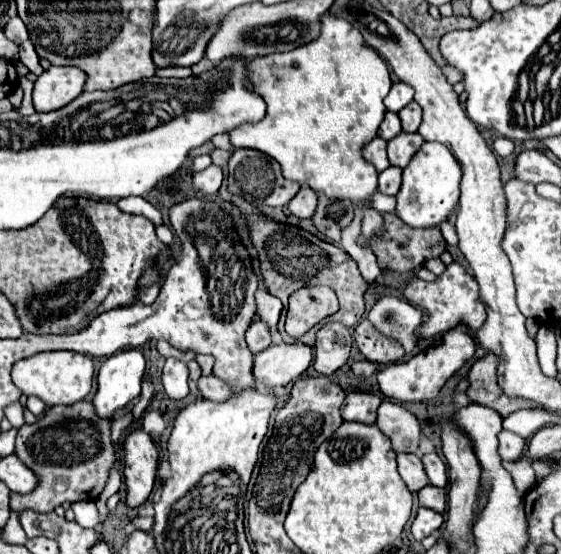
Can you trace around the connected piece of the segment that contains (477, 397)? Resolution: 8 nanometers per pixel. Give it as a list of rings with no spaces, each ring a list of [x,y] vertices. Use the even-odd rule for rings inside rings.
[[[485,355],[483,359],[475,361],[469,371],[469,389],[467,395],[471,395],[471,401],[489,409],[495,409],[501,417],[509,417],[511,413],[519,409],[535,409],[537,405],[531,405],[529,401],[513,401],[509,397],[503,397],[503,391],[497,385],[497,361],[491,355]]]

